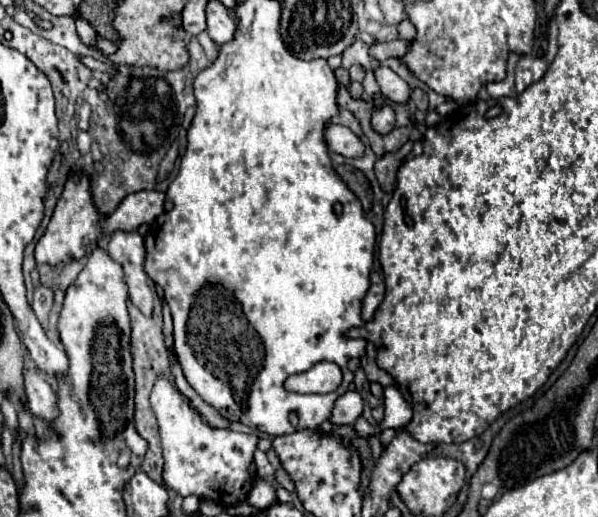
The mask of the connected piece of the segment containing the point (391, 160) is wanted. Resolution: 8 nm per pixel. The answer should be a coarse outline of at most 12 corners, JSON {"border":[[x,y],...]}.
{"border":[[411,146],[389,152],[375,162],[375,174],[385,192],[393,190],[395,174]]}

